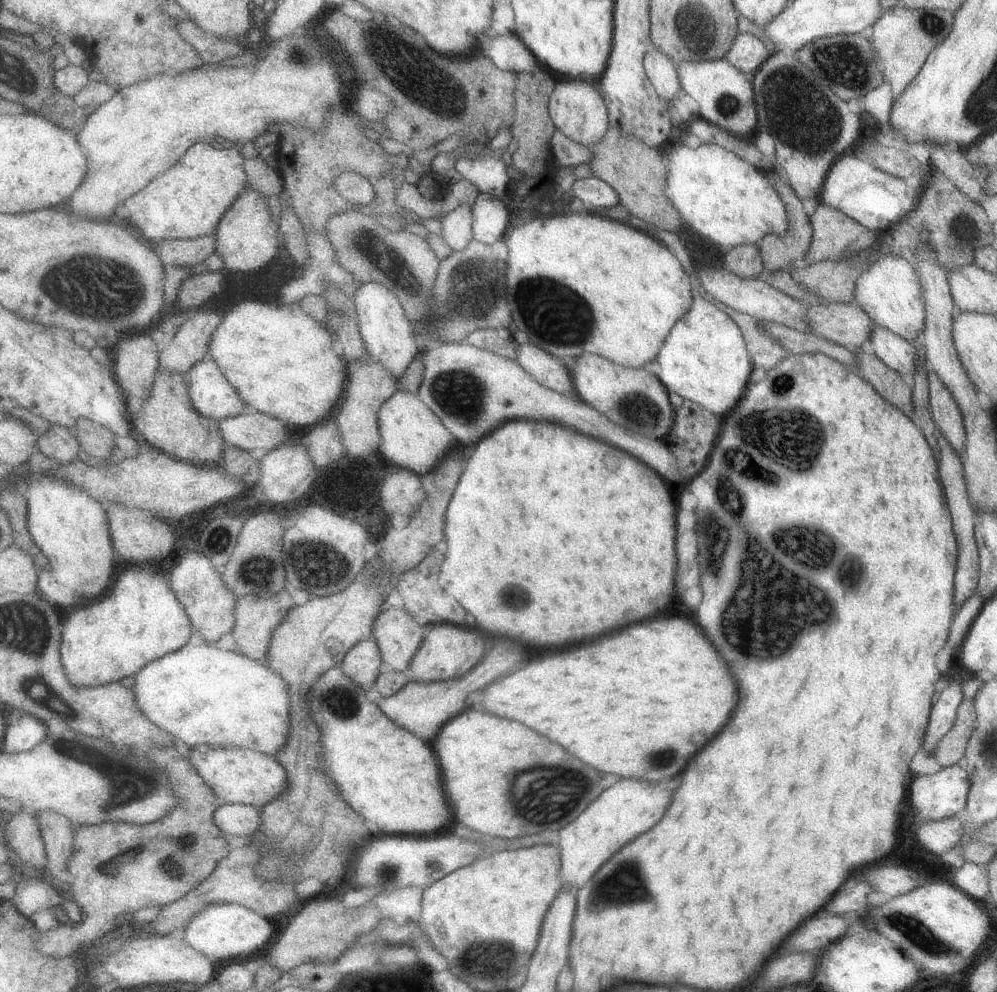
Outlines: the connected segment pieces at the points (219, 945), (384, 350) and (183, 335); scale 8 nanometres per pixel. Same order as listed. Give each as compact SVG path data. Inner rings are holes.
M219 904L209 906L203 910L183 932L189 944L205 952L213 962L219 960L245 960L249 954L253 954L257 948L265 946L275 936L275 924L269 922L265 916L257 914L255 910L241 906L241 904Z
M367 282L361 286L361 290L355 296L357 308L359 308L359 322L361 322L361 334L365 340L365 346L377 362L381 362L399 382L411 364L415 362L417 352L421 350L417 328L407 316L407 310L403 308L403 302L395 292L391 292L387 286L377 282Z
M187 312L189 320L181 332L161 348L161 370L171 370L187 376L199 362L209 358L215 332L223 324L225 316L215 312Z

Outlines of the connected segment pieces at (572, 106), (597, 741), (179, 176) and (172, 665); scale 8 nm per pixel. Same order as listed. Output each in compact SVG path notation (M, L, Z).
M579 80L559 82L553 92L549 110L551 110L551 118L557 126L557 132L563 132L565 136L573 138L577 144L583 144L589 148L597 146L609 132L609 108L599 90L599 82L597 84L595 82L587 84L587 82L579 82Z
M655 616L651 620L645 620L641 624L633 624L625 630L617 632L615 636L605 636L605 638L593 640L591 644L585 644L585 646L575 646L575 648L569 646L563 650L539 654L537 658L533 658L531 666L485 688L475 698L475 706L483 708L487 712L499 714L499 716L507 716L511 720L519 720L519 722L535 728L537 732L543 732L543 736L563 744L569 752L575 752L575 756L579 756L581 760L587 760L587 764L599 768L605 774L621 774L621 778L637 778L637 780L657 782L663 778L667 780L683 770L683 766L695 756L695 752L699 748L703 748L703 744L707 744L707 740L711 740L723 728L723 724L727 724L731 712L737 706L737 700L739 700L739 692L735 688L735 682L733 682L723 658L719 656L715 646L707 640L705 630L699 624L693 624L685 616Z
M199 142L175 168L171 168L171 172L157 176L143 192L125 200L123 208L135 228L139 226L147 242L215 238L227 212L249 190L249 174L243 160L237 146L233 150L223 150L219 144L209 146Z
M189 644L187 648L157 660L135 676L133 690L139 696L143 712L163 730L185 740L189 746L207 744L217 748L249 748L277 758L293 734L293 696L287 680L263 662L231 650L219 650L211 644Z

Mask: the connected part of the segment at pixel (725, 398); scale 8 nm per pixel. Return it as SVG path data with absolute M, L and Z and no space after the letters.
M695 294L695 304L675 322L661 352L655 356L653 370L663 388L681 396L683 402L689 400L723 416L735 408L739 396L747 392L753 364L737 322Z

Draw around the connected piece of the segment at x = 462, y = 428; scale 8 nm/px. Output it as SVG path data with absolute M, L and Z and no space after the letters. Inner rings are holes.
M455 342L441 344L439 348L429 350L425 356L425 366L425 382L417 396L443 420L443 424L447 424L447 428L455 434L459 446L463 448L479 446L481 440L489 436L489 432L495 432L493 428L497 428L497 422L553 422L595 436L633 454L671 484L683 482L679 462L669 452L663 438L653 440L637 432L631 432L629 428L613 422L609 416L589 406L581 398L577 400L575 396L567 396L543 386L539 380L535 380L535 376L531 376L531 372L527 372L527 368L523 368L523 364L519 364L519 360L513 362L491 350L471 346L469 342Z

